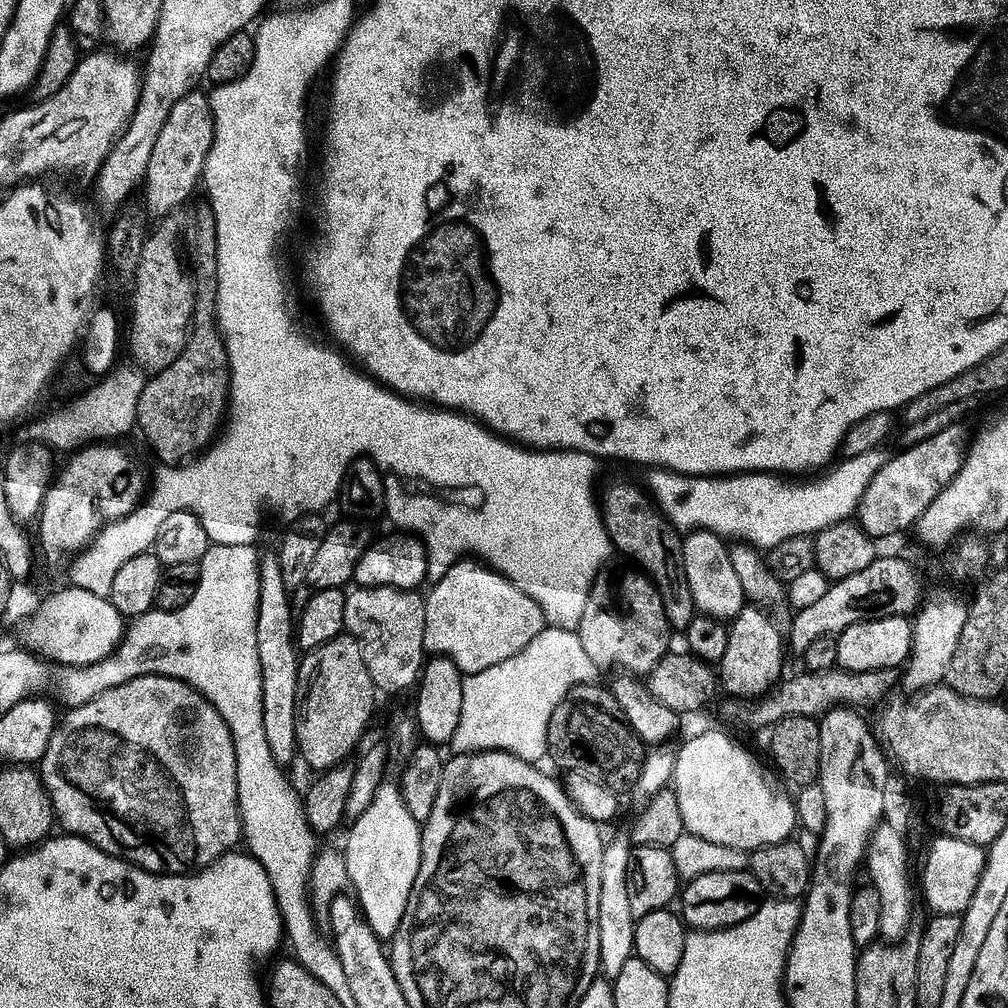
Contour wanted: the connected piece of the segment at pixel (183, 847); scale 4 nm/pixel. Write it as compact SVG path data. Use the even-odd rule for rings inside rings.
M143 676L134 678L117 688L106 690L102 695L93 698L88 705L73 708L67 715L69 715L68 721L65 724L63 721L59 725L58 734L60 735L59 760L64 760L64 764L68 764L68 776L72 776L72 780L76 780L80 788L88 788L88 792L96 792L96 796L104 796L108 804L116 804L116 812L120 812L120 816L128 816L132 824L140 824L140 828L134 826L130 828L124 824L120 824L119 828L124 830L124 835L133 844L138 843L140 838L158 844L158 848L154 850L160 854L160 858L164 858L162 876L168 876L168 866L166 866L168 856L174 856L178 864L182 864L180 876L201 871L206 864L203 855L186 854L186 850L194 850L194 836L198 838L198 828L192 834L182 834L182 836L192 836L188 838L188 842L172 844L164 828L156 830L152 826L152 796L156 796L156 784L164 784L164 780L172 780L172 776L176 776L190 788L188 796L234 796L234 812L240 812L236 743L232 731L228 729L228 723L222 718L222 714L218 714L216 707L186 682L165 676ZM194 704L196 704L196 712L200 706L200 744L186 734L184 726L188 722L176 716L182 710L182 706L184 712L188 714L194 708Z

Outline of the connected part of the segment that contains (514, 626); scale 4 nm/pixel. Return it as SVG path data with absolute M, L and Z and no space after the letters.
M475 559L461 560L442 579L435 581L431 588L432 593L427 593L426 596L425 653L454 661L461 672L468 676L490 670L491 667L514 658L526 650L530 642L538 638L546 627L544 612L538 606L538 602L534 602L534 598L530 598L518 586L511 584L502 573Z

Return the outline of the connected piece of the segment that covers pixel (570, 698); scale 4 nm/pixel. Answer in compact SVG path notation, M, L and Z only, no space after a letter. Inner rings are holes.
M599 683L576 687L554 710L552 721L549 724L548 751L552 756L556 755L556 760L560 764L568 760L567 767L572 770L584 770L587 769L587 764L597 764L604 772L633 771L632 773L635 773L644 763L645 745L637 740L635 730L629 726L622 706L618 706L611 690L607 687L600 687Z

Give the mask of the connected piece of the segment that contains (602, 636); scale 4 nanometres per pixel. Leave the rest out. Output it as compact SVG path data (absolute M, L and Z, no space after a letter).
M612 566L600 573L586 602L586 614L582 614L578 633L583 649L599 669L620 667L637 678L644 678L669 655L674 633L655 582L632 568Z

